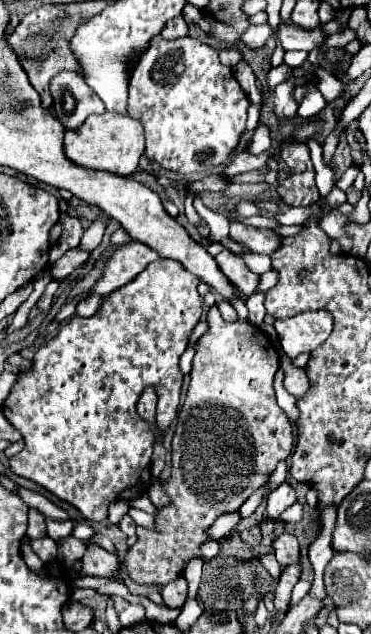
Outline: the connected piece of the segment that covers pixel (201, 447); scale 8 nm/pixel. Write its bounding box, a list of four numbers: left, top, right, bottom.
[124,306,294,586]

